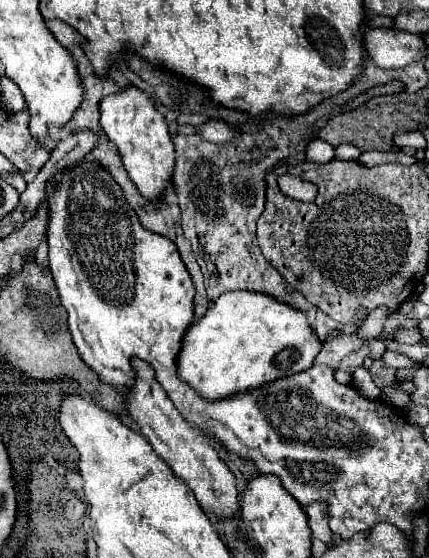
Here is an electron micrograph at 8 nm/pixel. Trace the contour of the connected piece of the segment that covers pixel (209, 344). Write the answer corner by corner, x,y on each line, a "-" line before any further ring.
236,289
220,295
216,299
208,313
196,321
182,343
182,351
178,357
178,375
182,381
186,381
190,387
194,387
204,399
222,399
228,395
234,395
236,391
252,389
258,385
266,385
278,377
300,373
308,367
312,367
316,355
320,353
322,343
312,331
306,313
270,297
258,291
246,291

